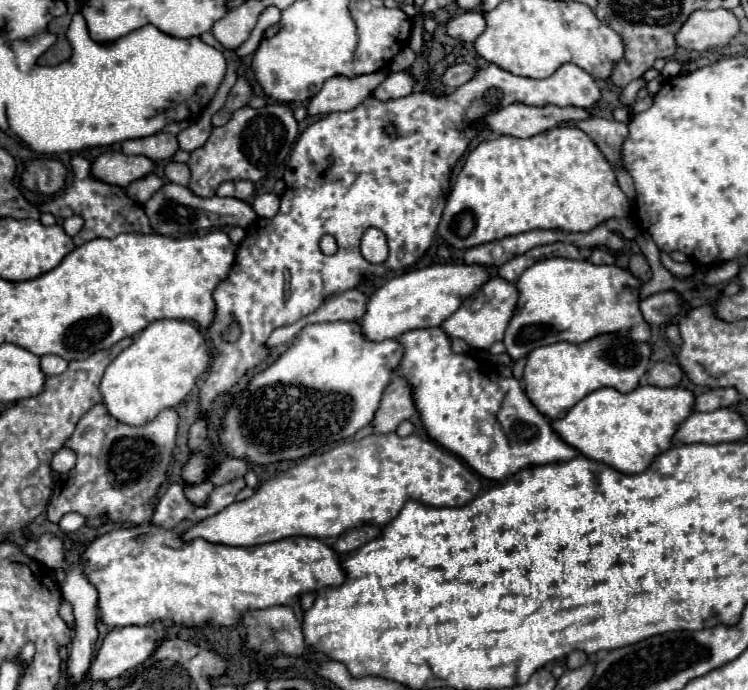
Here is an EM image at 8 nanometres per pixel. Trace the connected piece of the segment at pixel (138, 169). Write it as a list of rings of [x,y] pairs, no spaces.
[[[118,150],[102,152],[92,162],[92,176],[100,182],[114,186],[128,186],[130,182],[150,174],[154,170],[154,162],[146,156],[128,156]]]

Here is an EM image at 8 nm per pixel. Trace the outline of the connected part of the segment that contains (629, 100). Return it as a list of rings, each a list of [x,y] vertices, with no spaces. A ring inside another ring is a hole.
[[[638,78],[638,80],[632,80],[622,92],[620,92],[620,102],[622,102],[622,106],[632,106],[634,102],[636,102],[636,96],[638,96],[638,90],[644,86],[646,82],[642,80],[642,78]]]

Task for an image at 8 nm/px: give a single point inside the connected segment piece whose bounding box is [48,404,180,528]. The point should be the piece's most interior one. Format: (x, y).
(110, 455)

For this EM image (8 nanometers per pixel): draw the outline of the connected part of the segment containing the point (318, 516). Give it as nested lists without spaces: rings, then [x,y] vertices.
[[[396,432],[382,436],[366,436],[358,442],[344,442],[328,450],[326,454],[314,454],[292,466],[290,470],[276,474],[266,480],[250,500],[234,502],[222,512],[202,520],[198,526],[186,532],[188,538],[204,538],[216,544],[228,546],[256,546],[274,540],[282,540],[288,536],[312,536],[312,538],[338,538],[342,532],[350,528],[358,528],[362,524],[386,524],[402,510],[408,500],[422,502],[434,508],[460,508],[472,502],[478,496],[480,480],[474,470],[454,456],[452,452],[440,448],[430,438],[410,434],[406,438]]]

